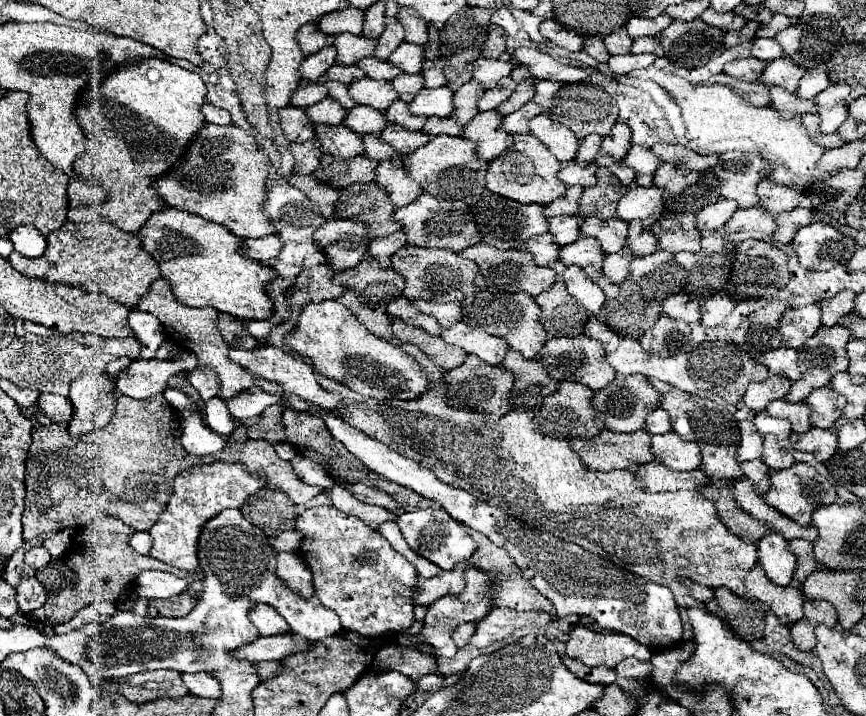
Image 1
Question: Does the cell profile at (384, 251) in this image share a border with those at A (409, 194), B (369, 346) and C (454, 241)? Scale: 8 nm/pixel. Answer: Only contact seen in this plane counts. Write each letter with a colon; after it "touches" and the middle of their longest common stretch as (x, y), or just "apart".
A: apart
B: apart
C: touches (405, 235)

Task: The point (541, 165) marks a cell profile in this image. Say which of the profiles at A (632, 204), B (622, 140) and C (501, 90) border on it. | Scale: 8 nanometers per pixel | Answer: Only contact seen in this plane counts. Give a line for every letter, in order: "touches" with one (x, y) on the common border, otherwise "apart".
A: apart
B: apart
C: apart

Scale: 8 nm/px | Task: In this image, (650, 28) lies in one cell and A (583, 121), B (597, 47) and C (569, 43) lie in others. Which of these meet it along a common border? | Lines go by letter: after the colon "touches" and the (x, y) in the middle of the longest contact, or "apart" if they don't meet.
A: apart
B: apart
C: apart

